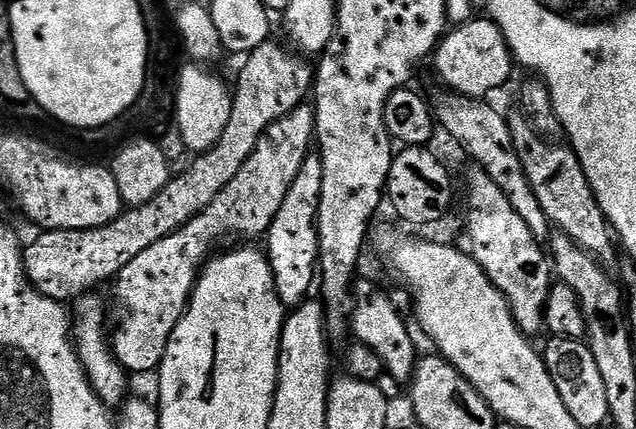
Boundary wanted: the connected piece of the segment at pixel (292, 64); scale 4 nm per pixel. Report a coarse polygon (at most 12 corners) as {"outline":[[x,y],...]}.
{"outline":[[249,51],[223,136],[155,200],[99,228],[42,229],[29,285],[72,303],[116,279],[235,180],[302,105],[314,67]]}

